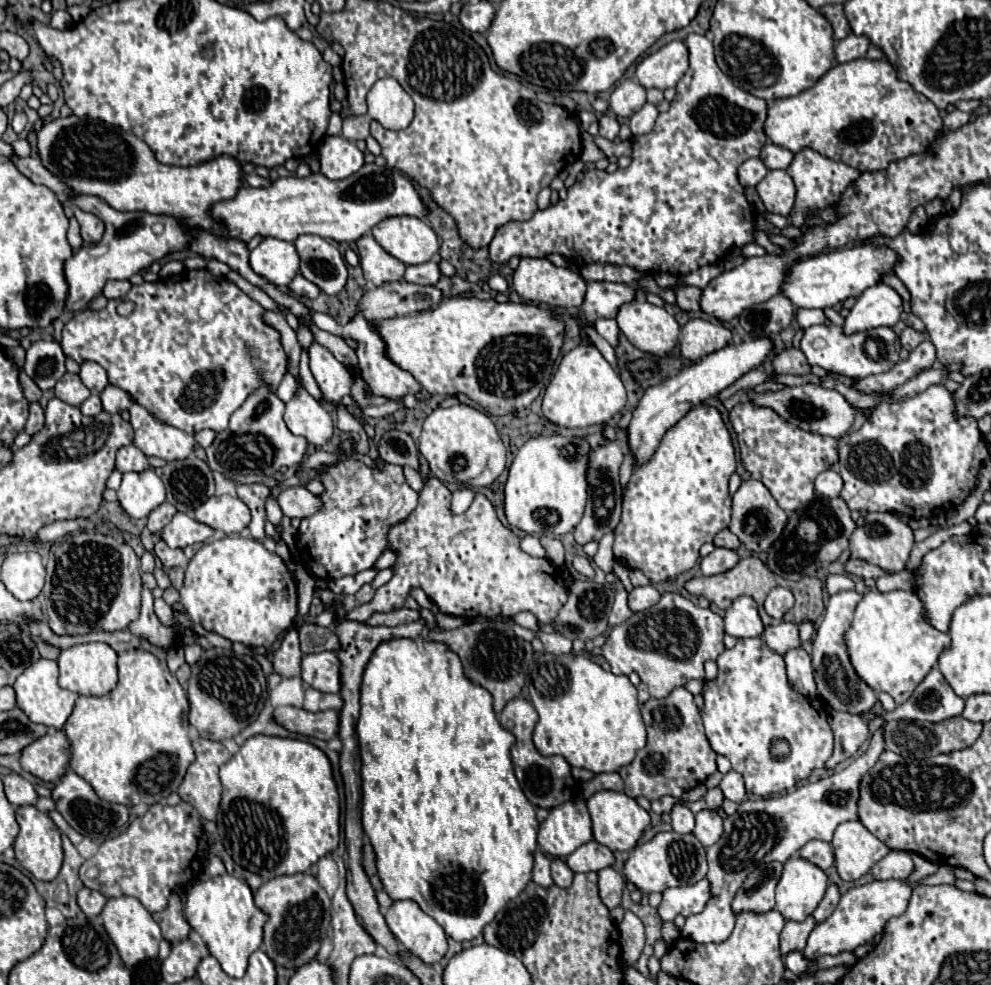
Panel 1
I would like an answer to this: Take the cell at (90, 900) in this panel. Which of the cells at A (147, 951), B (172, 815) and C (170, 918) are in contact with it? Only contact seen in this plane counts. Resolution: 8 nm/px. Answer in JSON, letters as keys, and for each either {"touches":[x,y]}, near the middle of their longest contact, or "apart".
{"A":{"touches":[103,907]},"B":{"touches":[96,890]},"C":"apart"}

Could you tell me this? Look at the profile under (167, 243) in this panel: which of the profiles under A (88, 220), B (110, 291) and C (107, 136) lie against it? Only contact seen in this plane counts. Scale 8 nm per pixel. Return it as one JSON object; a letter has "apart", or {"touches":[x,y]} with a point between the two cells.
{"A":{"touches":[97,217]},"B":{"touches":[112,279]},"C":{"touches":[106,201]}}

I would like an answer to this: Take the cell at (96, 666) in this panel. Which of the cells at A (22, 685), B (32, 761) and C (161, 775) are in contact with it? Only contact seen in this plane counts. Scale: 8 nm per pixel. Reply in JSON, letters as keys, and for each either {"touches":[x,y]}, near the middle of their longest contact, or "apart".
{"A":{"touches":[60,685]},"B":"apart","C":{"touches":[115,684]}}

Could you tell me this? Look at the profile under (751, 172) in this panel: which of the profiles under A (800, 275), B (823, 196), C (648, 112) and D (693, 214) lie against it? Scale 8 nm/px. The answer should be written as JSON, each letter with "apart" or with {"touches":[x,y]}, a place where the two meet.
{"A":"apart","B":"apart","C":"apart","D":{"touches":[739,168]}}

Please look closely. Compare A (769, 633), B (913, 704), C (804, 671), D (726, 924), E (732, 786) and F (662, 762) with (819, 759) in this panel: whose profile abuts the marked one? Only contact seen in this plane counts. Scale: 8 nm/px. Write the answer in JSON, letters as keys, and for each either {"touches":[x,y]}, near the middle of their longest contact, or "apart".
{"A":{"touches":[770,647]},"B":"apart","C":{"touches":[789,680]},"D":{"touches":[777,795]},"E":{"touches":[742,778]},"F":{"touches":[705,734]}}

